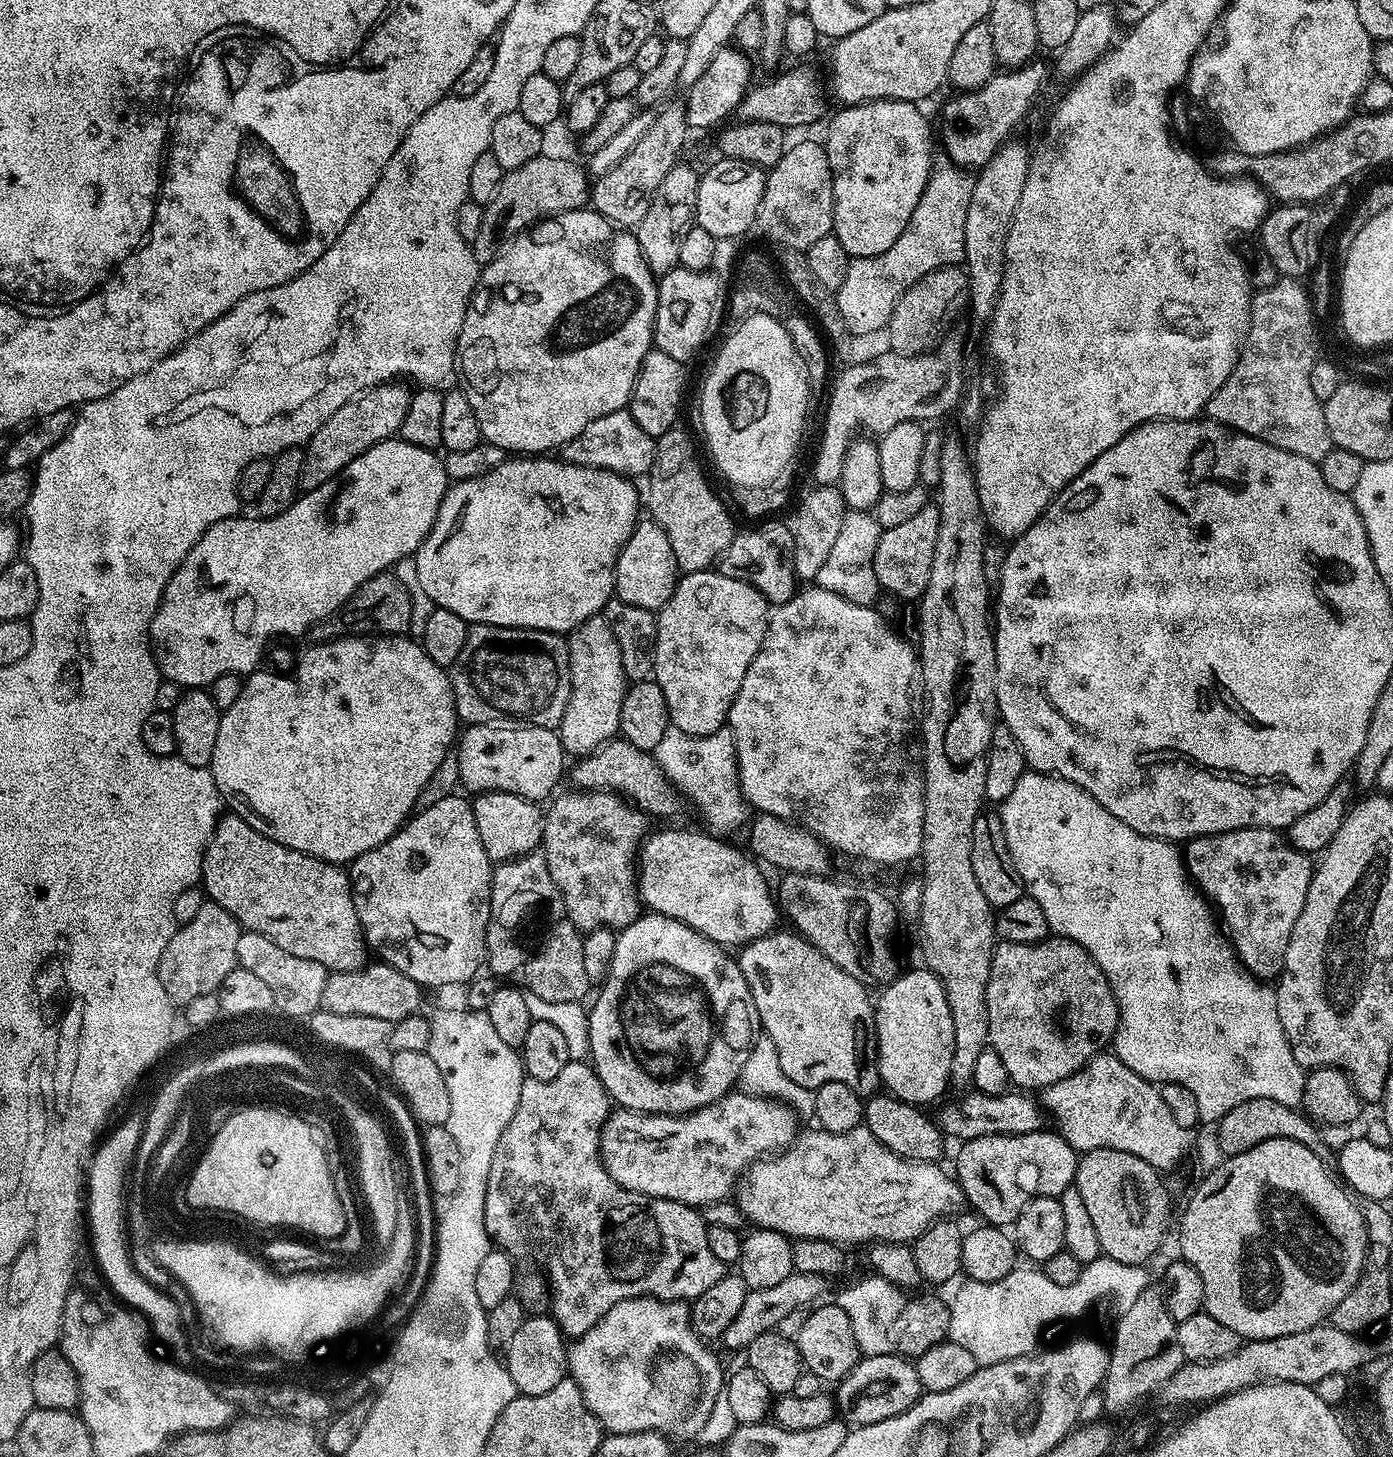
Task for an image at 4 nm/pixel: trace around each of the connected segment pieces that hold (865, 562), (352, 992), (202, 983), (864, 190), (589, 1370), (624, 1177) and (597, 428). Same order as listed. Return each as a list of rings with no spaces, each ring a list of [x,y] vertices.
[[[845,511],[842,518],[842,530],[838,530],[838,539],[826,557],[822,570],[818,570],[815,583],[821,588],[830,590],[858,606],[873,607],[877,602],[876,595],[882,589],[874,574],[874,550],[878,550],[878,538],[882,529],[871,511]]]
[[[369,962],[358,970],[346,970],[345,972],[329,972],[326,978],[326,986],[322,989],[323,1011],[330,1014],[367,1014],[370,1018],[386,1018],[386,1022],[396,1024],[402,1018],[415,1016],[421,1011],[420,1008],[421,985],[414,983],[402,970],[383,962]]]
[[[204,903],[195,918],[177,927],[170,942],[166,942],[166,950],[162,950],[162,958],[158,962],[158,978],[162,978],[166,994],[177,1005],[183,1006],[194,998],[202,998],[202,994],[210,994],[220,988],[222,978],[226,978],[226,974],[238,966],[236,951],[241,931],[240,923],[229,912],[222,910],[222,906]]]
[[[869,100],[867,104],[841,107],[841,112],[832,121],[827,121],[826,147],[834,186],[832,230],[838,242],[846,246],[849,257],[877,256],[890,250],[890,246],[898,242],[898,234],[906,230],[906,222],[910,222],[910,214],[914,214],[914,206],[918,206],[922,190],[926,190],[934,163],[934,128],[916,108],[919,107],[911,100]]]
[[[635,1296],[629,1300],[618,1302],[586,1330],[586,1334],[575,1337],[567,1345],[568,1349],[568,1371],[570,1378],[582,1390],[582,1396],[586,1406],[598,1419],[600,1427],[608,1434],[634,1434],[635,1432],[658,1432],[661,1434],[671,1434],[676,1436],[696,1436],[708,1424],[708,1419],[712,1416],[712,1411],[716,1408],[716,1399],[721,1399],[726,1388],[726,1372],[720,1369],[720,1360],[707,1348],[705,1341],[696,1333],[690,1323],[690,1308],[683,1300],[659,1300],[653,1296]]]
[[[733,1090],[685,1116],[659,1116],[649,1112],[632,1112],[628,1108],[613,1111],[600,1132],[598,1151],[610,1178],[614,1178],[618,1186],[650,1198],[677,1200],[701,1210],[708,1204],[727,1201],[735,1193],[740,1177],[756,1161],[789,1147],[798,1135],[796,1123],[796,1111],[789,1104]]]
[[[615,412],[602,418],[594,418],[578,438],[566,442],[562,449],[563,459],[569,464],[581,464],[591,468],[605,468],[629,478],[643,477],[656,461],[656,440],[638,422],[634,422],[631,412]]]

